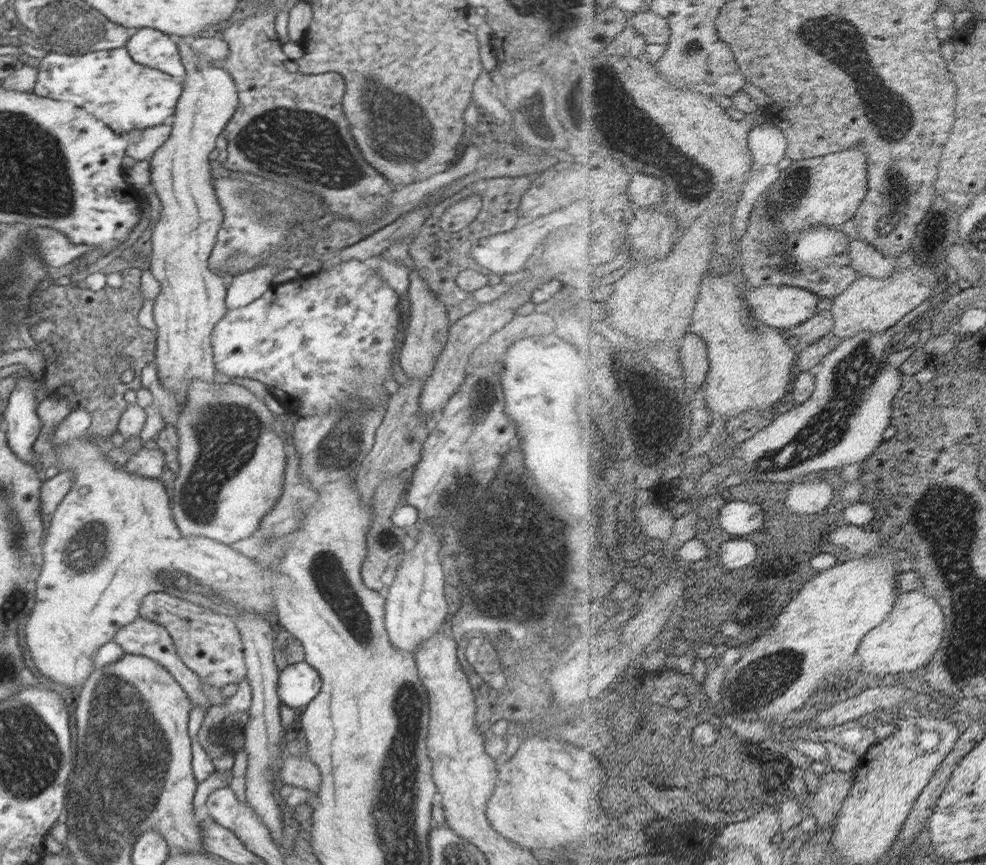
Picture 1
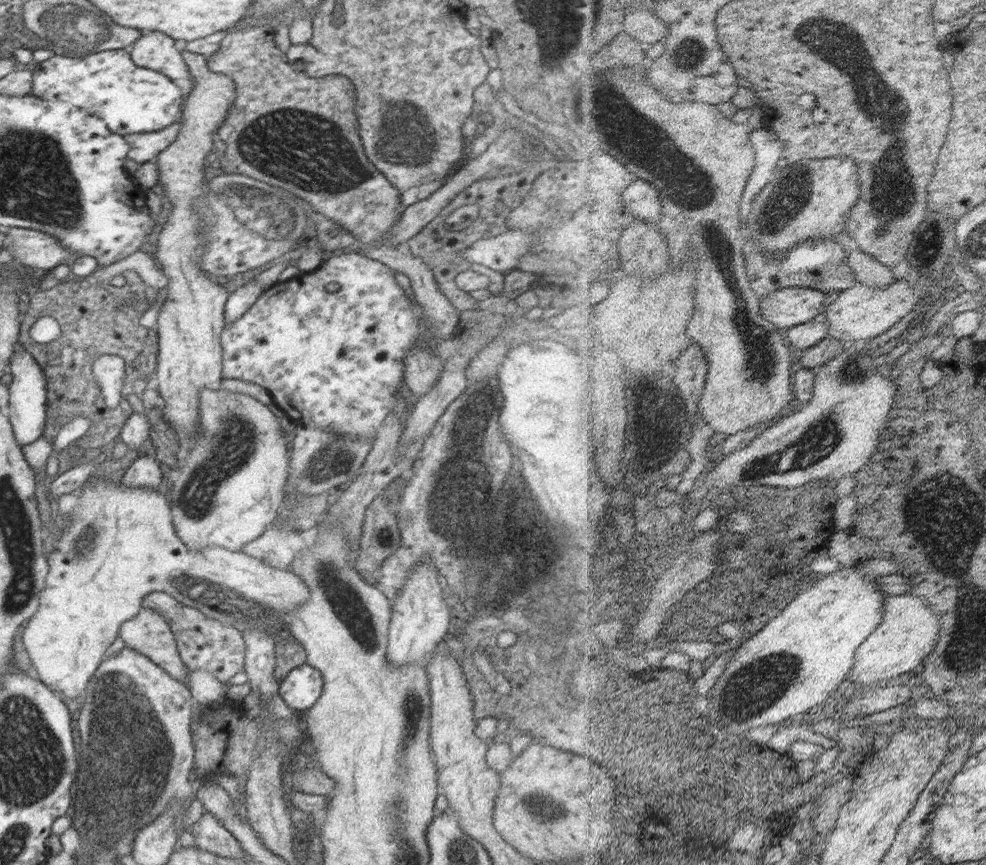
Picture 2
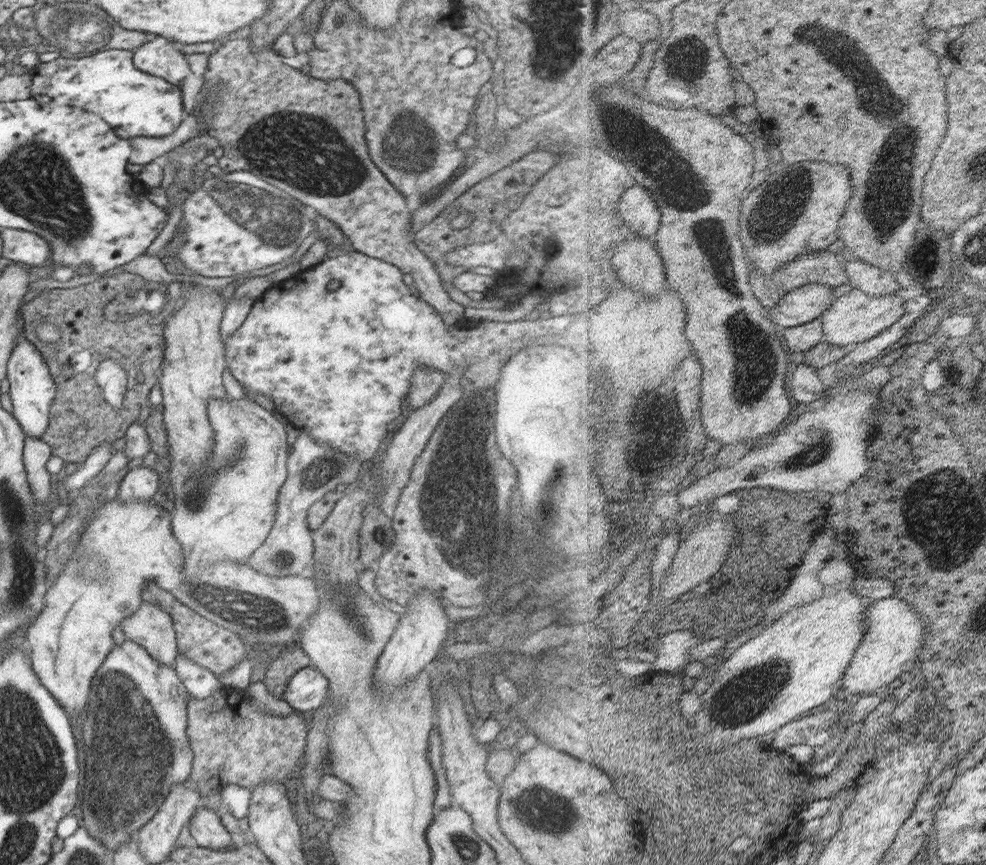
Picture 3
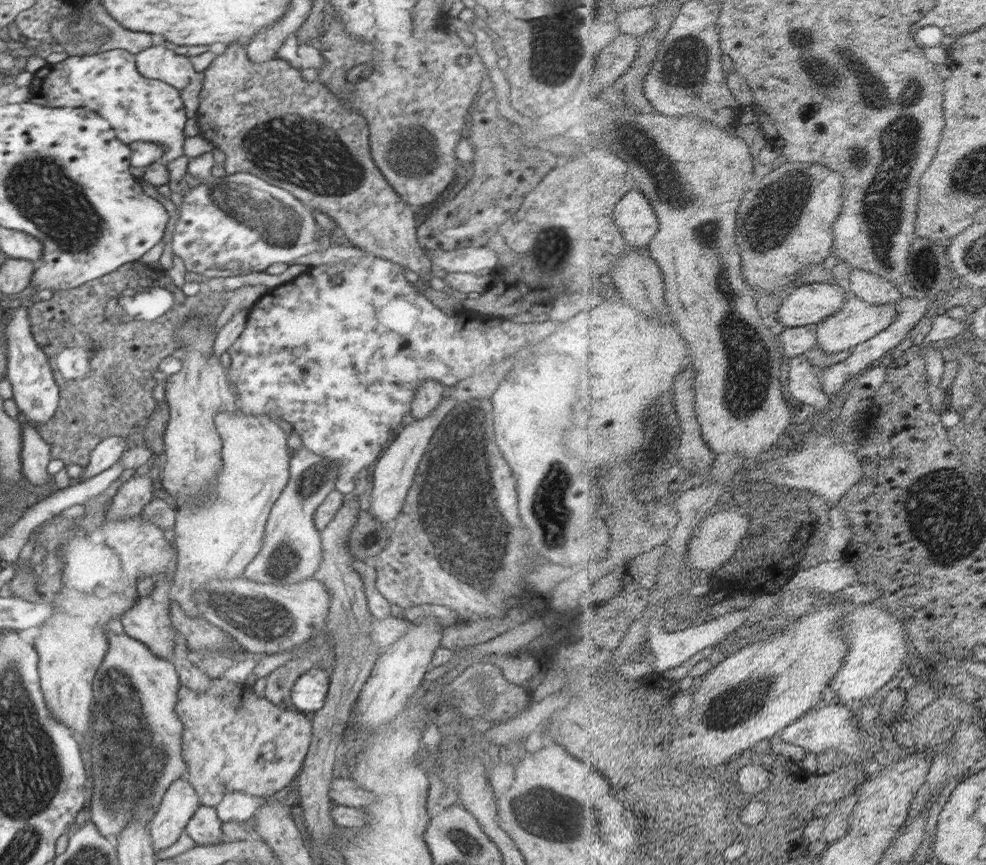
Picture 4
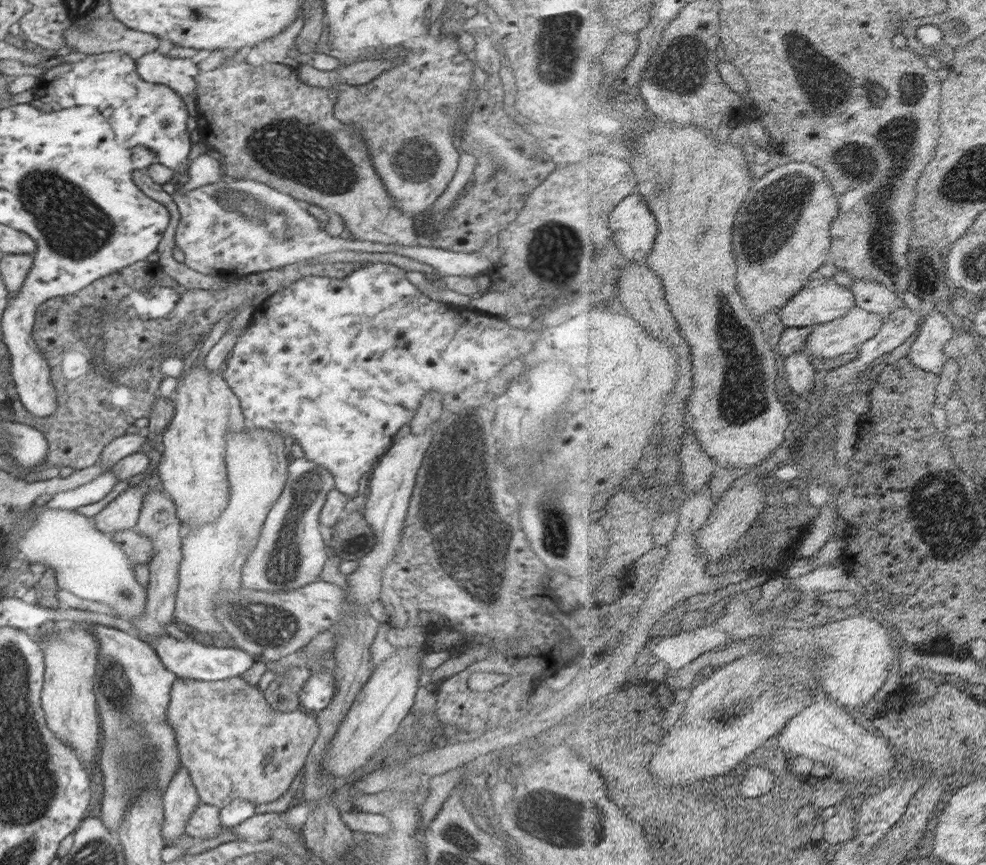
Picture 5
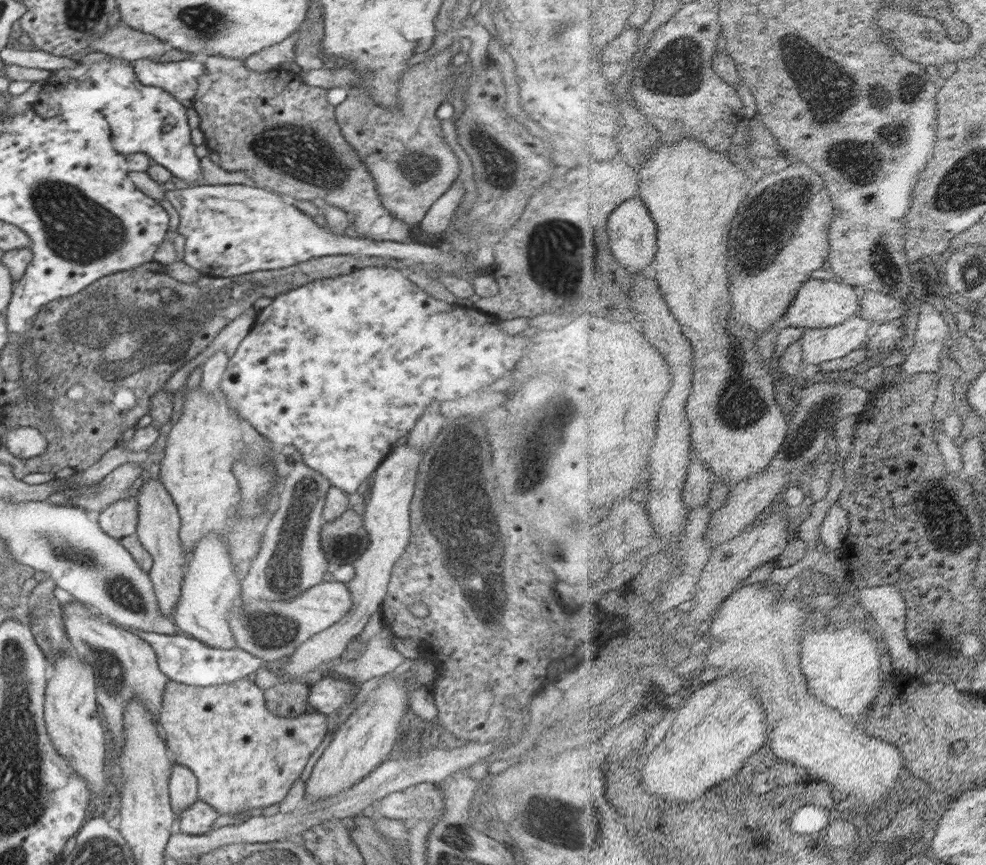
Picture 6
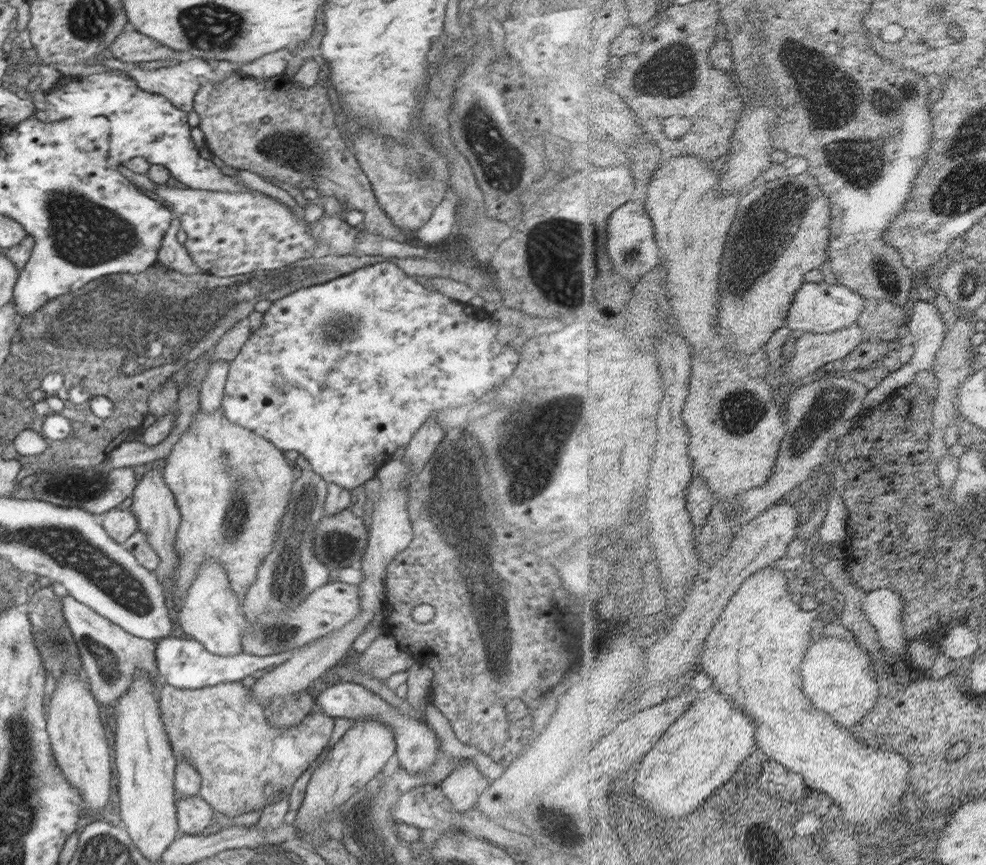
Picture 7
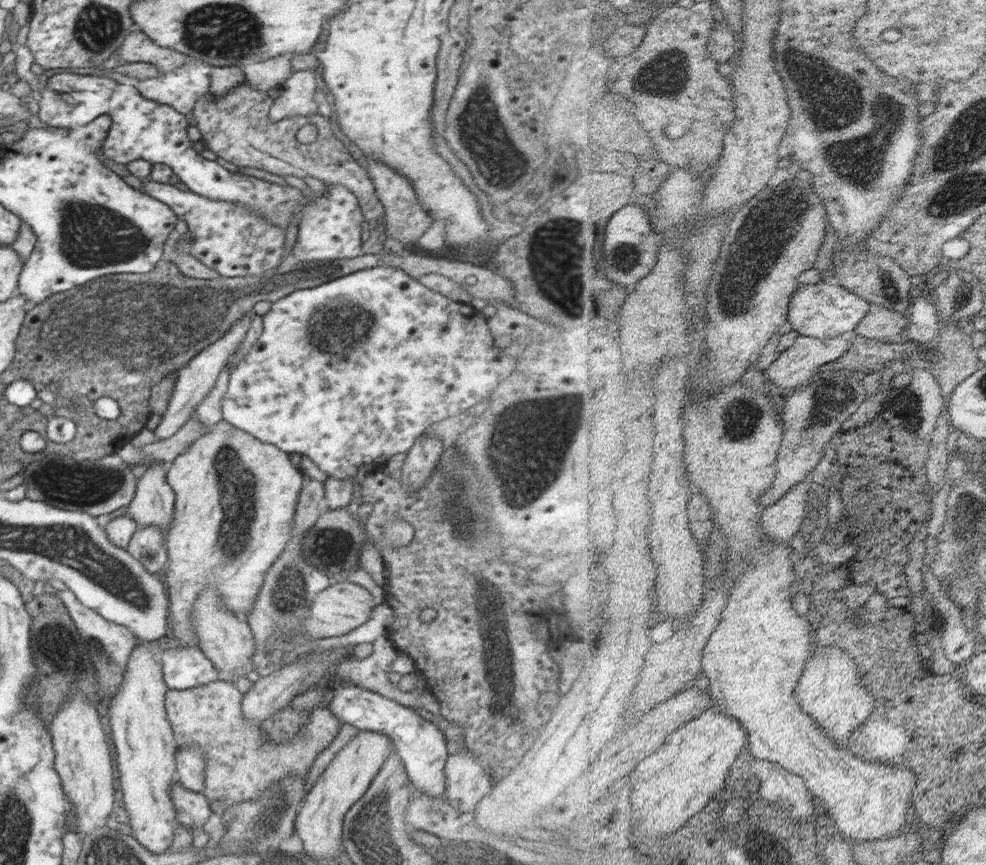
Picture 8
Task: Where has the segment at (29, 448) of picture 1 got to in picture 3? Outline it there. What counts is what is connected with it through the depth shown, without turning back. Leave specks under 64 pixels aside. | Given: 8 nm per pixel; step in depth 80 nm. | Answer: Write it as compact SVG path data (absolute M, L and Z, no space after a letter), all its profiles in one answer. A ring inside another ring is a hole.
M24 328L20 330L7 362L7 378L10 381L9 394L12 399L12 416L23 428L26 435L40 438L40 435L47 430L48 411L50 411L52 401L56 397L56 386L40 351L25 337Z

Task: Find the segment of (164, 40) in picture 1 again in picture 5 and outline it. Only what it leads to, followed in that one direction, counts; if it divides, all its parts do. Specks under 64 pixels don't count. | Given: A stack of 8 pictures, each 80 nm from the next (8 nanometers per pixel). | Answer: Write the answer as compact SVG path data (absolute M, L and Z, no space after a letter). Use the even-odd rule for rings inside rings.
M156 51L135 60L137 73L142 80L171 88L182 99L197 87L195 76L199 66L191 58L174 58Z

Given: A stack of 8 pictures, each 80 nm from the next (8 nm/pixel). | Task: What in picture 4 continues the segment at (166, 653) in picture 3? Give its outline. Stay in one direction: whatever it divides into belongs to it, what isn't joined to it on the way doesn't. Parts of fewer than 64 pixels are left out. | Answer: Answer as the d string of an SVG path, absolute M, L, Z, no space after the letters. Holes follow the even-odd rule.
M173 571L170 575L153 574L154 589L146 596L141 597L132 609L120 616L124 632L128 636L143 642L157 657L172 660L175 646L176 629L171 623L171 603L174 586L172 582Z

